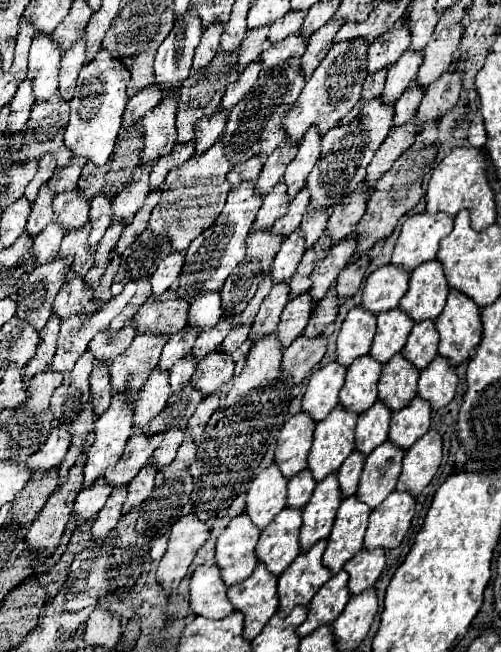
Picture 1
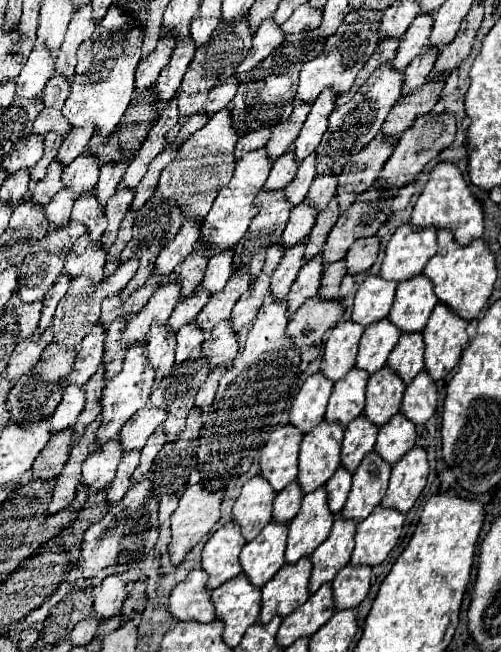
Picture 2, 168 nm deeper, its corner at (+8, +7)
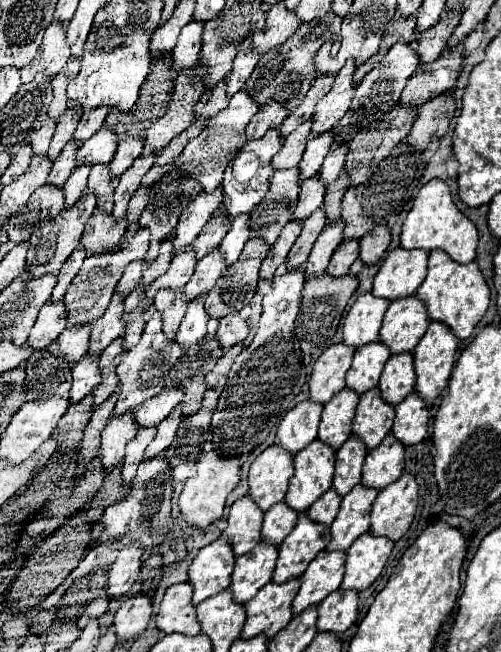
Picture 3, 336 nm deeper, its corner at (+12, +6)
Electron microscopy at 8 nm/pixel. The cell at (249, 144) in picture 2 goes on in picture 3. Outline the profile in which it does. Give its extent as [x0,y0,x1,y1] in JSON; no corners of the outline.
[246,98,290,140]

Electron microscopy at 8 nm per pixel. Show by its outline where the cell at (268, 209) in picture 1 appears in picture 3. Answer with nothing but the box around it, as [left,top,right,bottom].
[272,120,312,168]

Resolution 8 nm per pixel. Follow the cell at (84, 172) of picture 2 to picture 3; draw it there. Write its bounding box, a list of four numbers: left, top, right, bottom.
[76,128,118,164]

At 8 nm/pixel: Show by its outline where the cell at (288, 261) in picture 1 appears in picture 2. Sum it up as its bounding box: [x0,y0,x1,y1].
[280,201,316,249]

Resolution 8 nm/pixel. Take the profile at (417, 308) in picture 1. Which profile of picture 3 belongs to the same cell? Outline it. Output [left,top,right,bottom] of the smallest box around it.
[380,296,428,354]

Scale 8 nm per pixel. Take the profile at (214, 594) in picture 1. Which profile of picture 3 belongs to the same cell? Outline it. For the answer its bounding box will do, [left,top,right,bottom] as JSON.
[156,582,200,634]

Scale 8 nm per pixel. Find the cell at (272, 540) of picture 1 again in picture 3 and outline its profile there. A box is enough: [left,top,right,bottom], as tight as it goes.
[230,542,278,604]

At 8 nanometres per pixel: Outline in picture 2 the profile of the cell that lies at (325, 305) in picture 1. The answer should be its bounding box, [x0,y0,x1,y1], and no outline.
[318,261,346,299]

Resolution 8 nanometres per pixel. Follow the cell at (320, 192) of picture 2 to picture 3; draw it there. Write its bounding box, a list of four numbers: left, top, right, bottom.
[320,142,348,184]

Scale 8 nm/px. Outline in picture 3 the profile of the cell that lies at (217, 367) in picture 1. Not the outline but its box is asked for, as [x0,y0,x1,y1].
[216,312,250,348]

